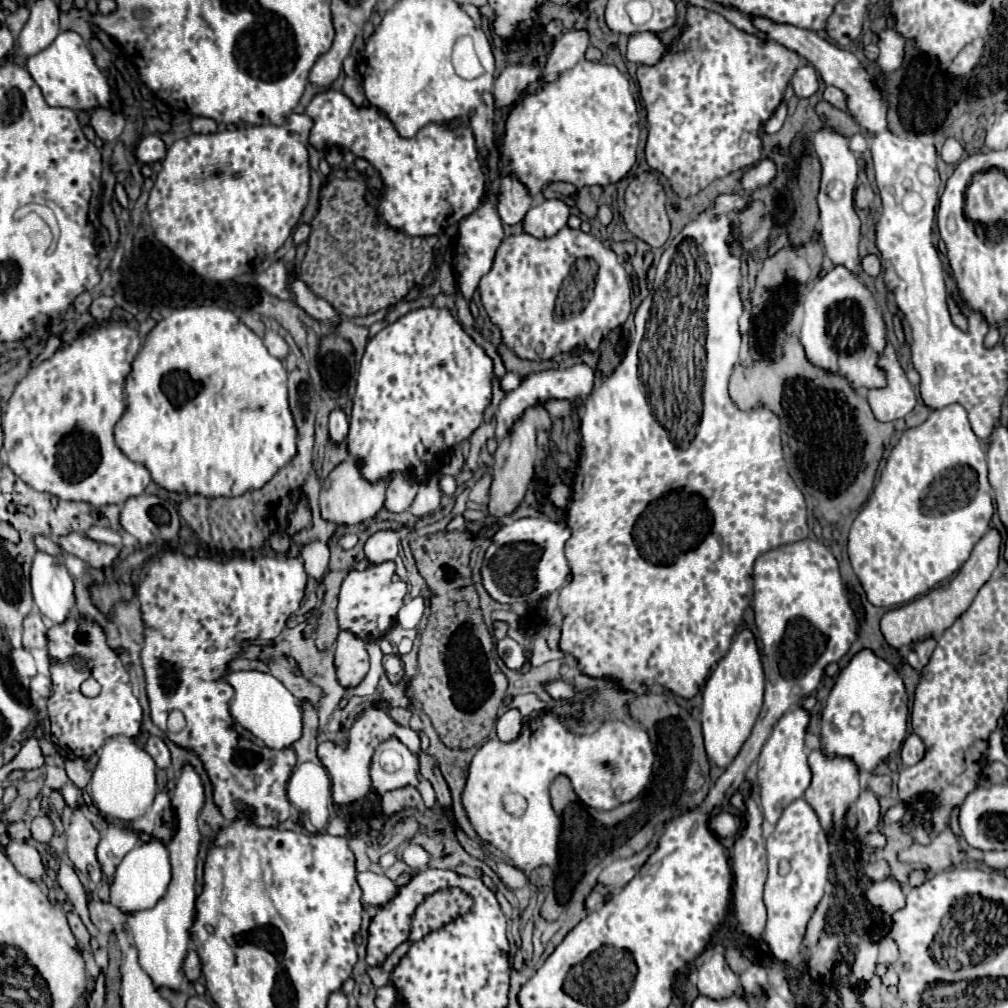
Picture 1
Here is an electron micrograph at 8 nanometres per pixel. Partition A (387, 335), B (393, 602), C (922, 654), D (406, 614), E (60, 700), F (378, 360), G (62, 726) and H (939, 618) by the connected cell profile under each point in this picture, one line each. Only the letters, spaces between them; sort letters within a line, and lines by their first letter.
A F
B
C
D
E G
H

